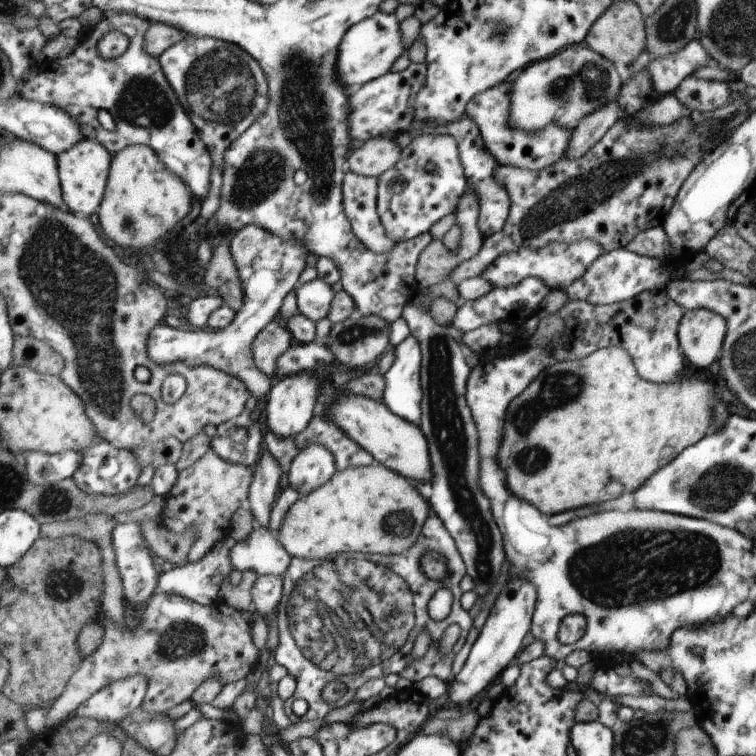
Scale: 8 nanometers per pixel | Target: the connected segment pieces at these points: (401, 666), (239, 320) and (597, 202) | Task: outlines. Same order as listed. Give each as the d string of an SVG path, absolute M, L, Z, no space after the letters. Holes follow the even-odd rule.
M435 515L425 520L420 538L400 555L341 554L339 557L327 560L290 557L289 566L281 576L281 597L276 606L277 616L275 616L277 646L271 652L271 661L283 666L288 675L295 680L293 694L283 704L285 718L292 723L324 719L334 708L351 702L355 691L363 682L371 678L382 678L388 673L395 672L398 677L407 679L412 684L428 676L439 679L442 684L450 683L454 677L451 670L454 654L463 646L474 622L471 614L459 605L462 592L458 584L463 574L466 574L465 567L457 554L455 543L443 526L443 522ZM427 552L437 552L443 556L447 570L443 580L429 580L419 570L419 560ZM441 587L449 588L453 604L445 620L434 621L429 618L427 603L433 593ZM449 625L459 626L459 640L447 654L442 654L437 646L439 638L443 636L443 630ZM420 627L427 627L431 642L425 656L413 660L411 648ZM299 699L305 701L307 709L303 715L296 716L291 711L291 702Z
M251 224L239 230L232 238L231 254L237 264L239 276L242 278L245 302L245 306L239 310L233 324L213 332L202 331L202 329L191 330L185 327L175 328L163 322L157 324L147 340L149 358L160 366L185 362L191 368L213 366L217 370L229 372L247 383L247 388L258 398L260 407L263 409L271 388L270 378L263 372L259 372L255 364L253 342L257 338L257 332L275 318L285 294L289 290L294 290L297 276L305 268L307 248L299 238L281 240L265 232L264 228Z
M739 112L725 119L723 126L719 119L703 120L701 124L693 126L694 116L685 116L675 120L673 124L663 126L643 126L635 118L618 118L611 128L589 150L579 158L561 158L543 170L532 171L512 166L496 167L493 172L495 182L508 192L510 207L507 222L493 235L485 236L479 252L468 258L460 260L454 270L448 272L448 278L453 282L462 281L471 277L480 276L485 268L505 252L517 250L519 246L529 248L543 248L547 244L579 242L580 240L594 240L601 245L603 252L616 248L623 248L629 239L635 238L645 229L660 226L671 208L677 192L688 178L691 168L700 158L706 156L710 150L703 150L703 142L711 140L717 146L725 140L745 118L749 112Z

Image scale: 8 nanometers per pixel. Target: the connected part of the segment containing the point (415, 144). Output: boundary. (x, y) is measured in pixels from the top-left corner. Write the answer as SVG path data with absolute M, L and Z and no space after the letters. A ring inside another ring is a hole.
M425 132L417 134L412 137L407 146L401 149L399 160L376 177L376 209L384 233L393 243L412 239L417 234L421 235L421 232L425 232L441 216L454 212L466 186L467 178L464 176L464 168L460 162L460 152L455 140L443 134L441 136L429 136ZM429 163L433 165L433 169L426 171L425 166Z

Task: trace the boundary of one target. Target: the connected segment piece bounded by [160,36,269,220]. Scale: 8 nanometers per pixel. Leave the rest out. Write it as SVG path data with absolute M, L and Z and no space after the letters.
M209 36L187 37L187 40L166 50L160 56L160 62L169 84L177 92L213 157L211 192L205 200L200 200L201 215L209 220L222 204L225 152L255 124L257 116L265 112L269 104L268 80L257 64L257 58L253 58L244 48Z

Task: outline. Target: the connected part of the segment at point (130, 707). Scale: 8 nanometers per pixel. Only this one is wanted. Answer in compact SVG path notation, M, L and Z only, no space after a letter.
M143 674L117 680L83 702L76 714L81 718L97 718L101 722L117 725L141 707L147 690L149 680Z

